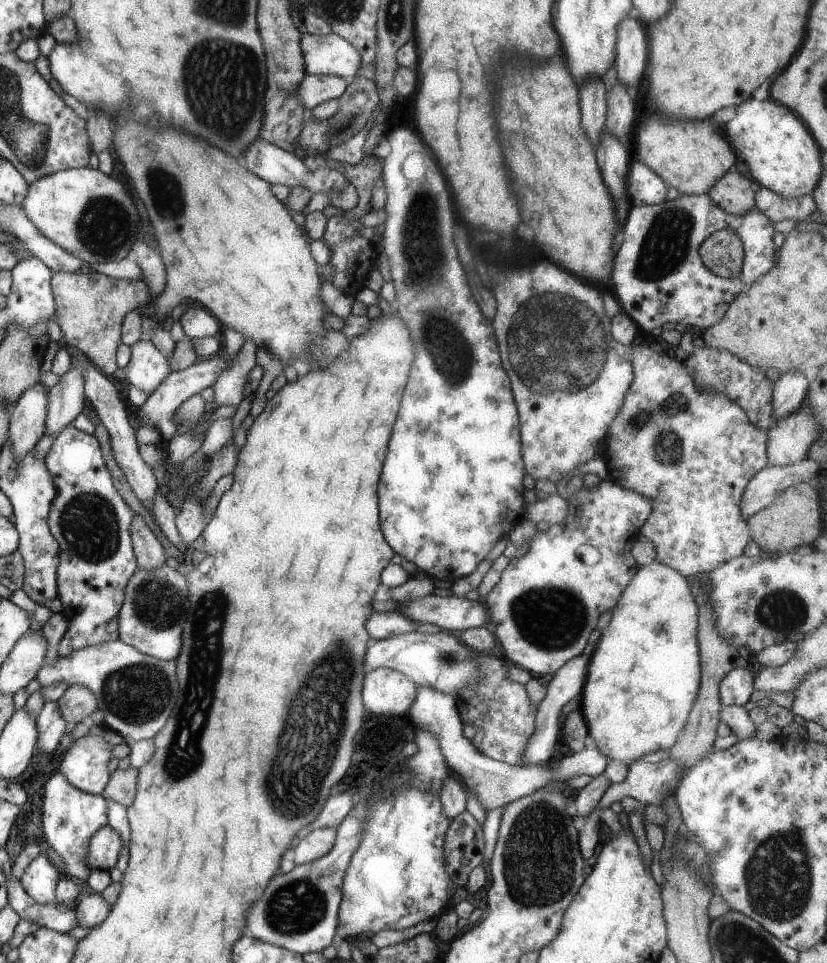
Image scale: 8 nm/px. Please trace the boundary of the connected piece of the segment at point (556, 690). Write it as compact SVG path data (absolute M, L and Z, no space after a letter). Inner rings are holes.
M579 653L577 656L571 657L561 668L558 668L547 677L545 681L546 693L536 706L534 731L524 748L521 765L547 764L551 760L553 746L555 746L555 740L557 740L557 718L561 714L561 707L565 706L570 700L577 698L582 690L589 657L589 655Z

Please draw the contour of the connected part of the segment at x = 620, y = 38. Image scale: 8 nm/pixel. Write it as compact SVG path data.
M627 16L617 24L613 67L619 82L625 86L639 86L645 62L647 42L643 28L639 32L639 22Z

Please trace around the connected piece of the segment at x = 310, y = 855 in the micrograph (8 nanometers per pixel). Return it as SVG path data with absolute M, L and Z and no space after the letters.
M333 827L313 829L304 837L299 837L298 843L292 847L294 863L308 863L328 853L335 837L336 830Z

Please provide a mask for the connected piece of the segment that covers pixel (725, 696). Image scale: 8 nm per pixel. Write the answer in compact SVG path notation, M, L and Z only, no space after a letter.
M734 668L718 682L718 699L721 705L742 706L753 692L753 676L744 668Z

